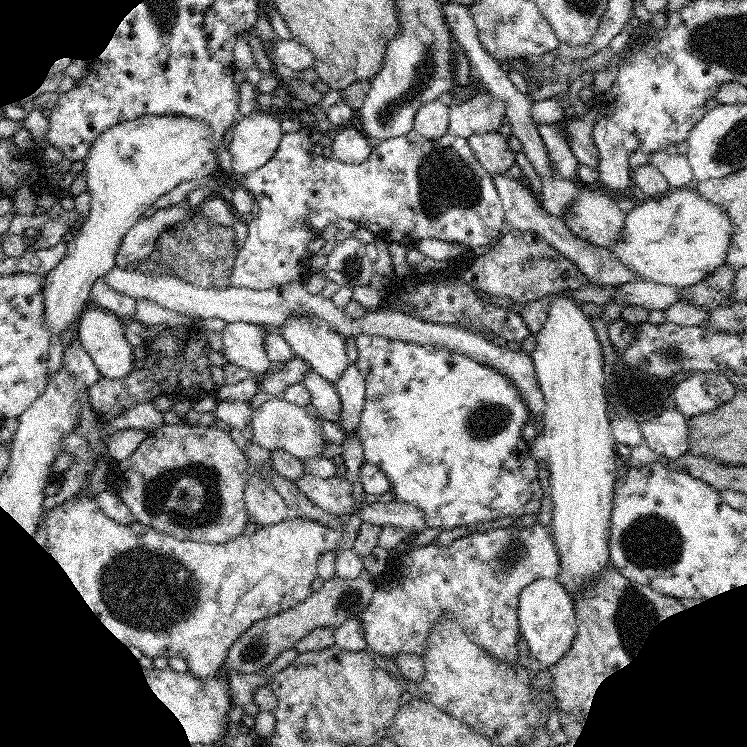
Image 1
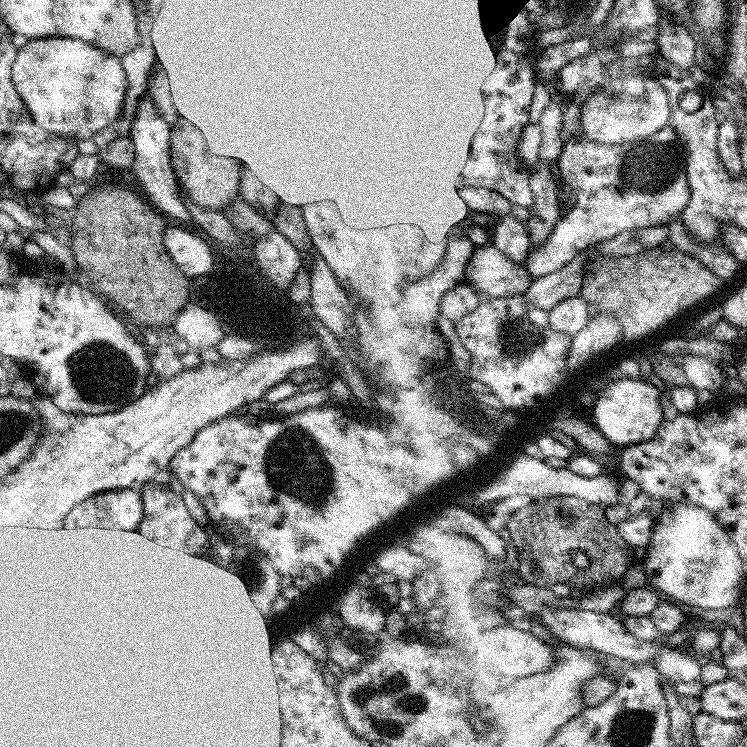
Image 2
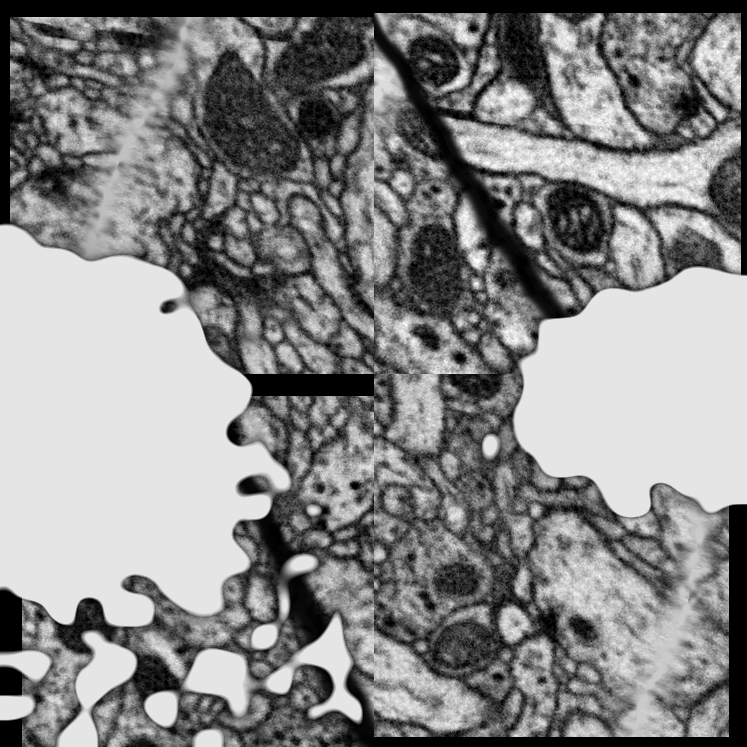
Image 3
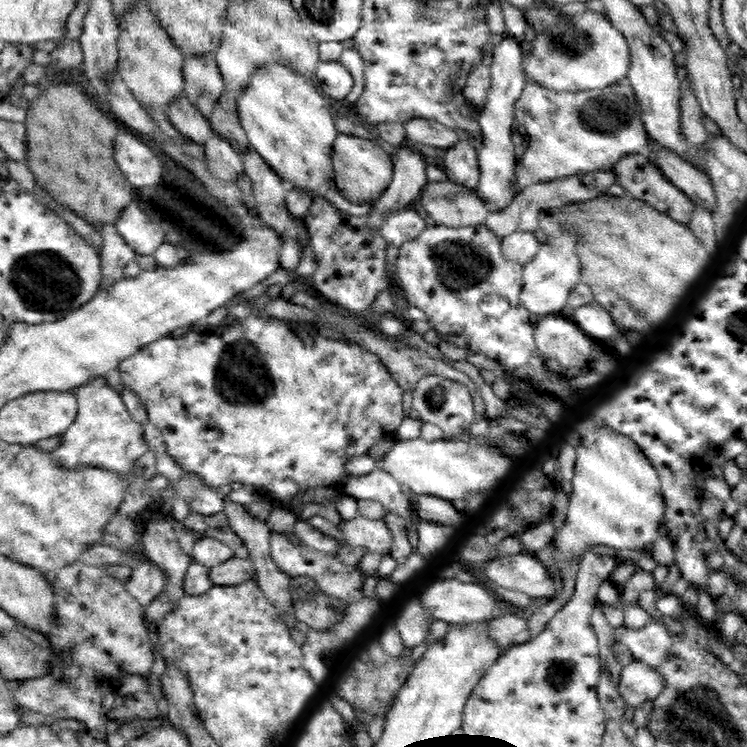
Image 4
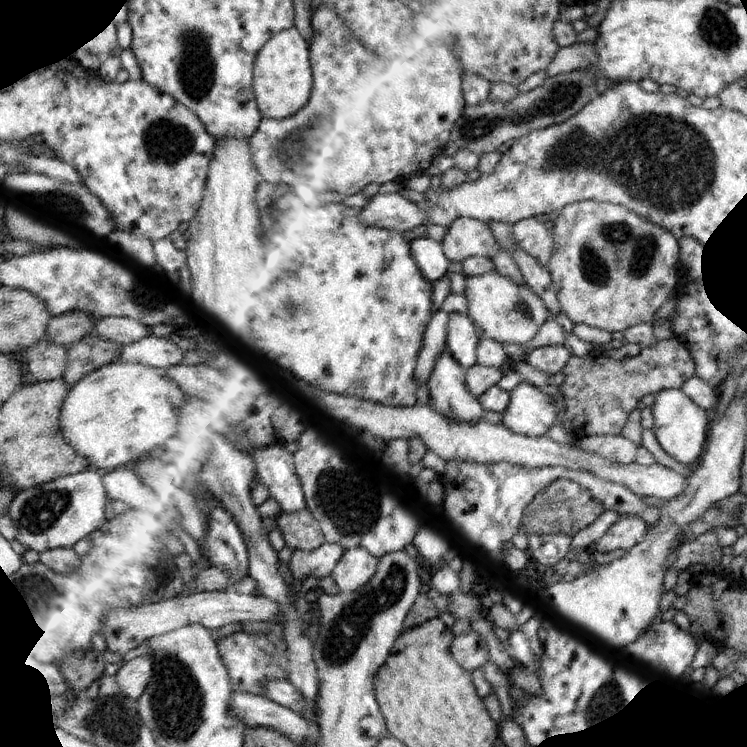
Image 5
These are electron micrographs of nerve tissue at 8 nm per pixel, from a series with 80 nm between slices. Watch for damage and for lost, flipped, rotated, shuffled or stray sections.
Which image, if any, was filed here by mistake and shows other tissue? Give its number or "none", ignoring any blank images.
3

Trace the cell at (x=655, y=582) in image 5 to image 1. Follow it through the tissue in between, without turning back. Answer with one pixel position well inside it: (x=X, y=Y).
(x=134, y=162)

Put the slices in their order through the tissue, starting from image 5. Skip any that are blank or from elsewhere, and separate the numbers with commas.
5, 1, 4, 2

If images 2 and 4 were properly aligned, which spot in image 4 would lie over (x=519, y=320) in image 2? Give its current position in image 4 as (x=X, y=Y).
(x=466, y=251)

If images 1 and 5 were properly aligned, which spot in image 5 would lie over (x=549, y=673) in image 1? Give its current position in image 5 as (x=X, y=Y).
(x=288, y=19)

